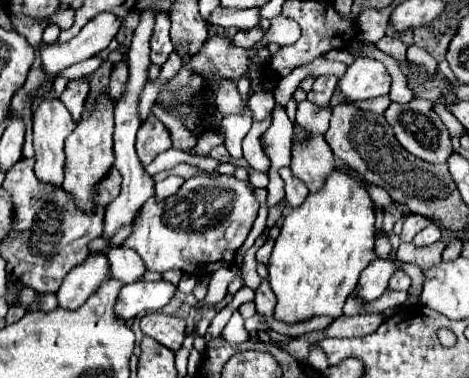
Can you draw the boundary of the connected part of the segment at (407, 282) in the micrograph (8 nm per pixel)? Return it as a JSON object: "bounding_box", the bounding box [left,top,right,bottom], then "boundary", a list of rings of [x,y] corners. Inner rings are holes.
{"bounding_box":[389,269,411,291],"boundary":[[[397,269],[393,273],[393,277],[389,279],[389,289],[395,289],[395,291],[407,291],[411,287],[411,277],[403,271],[403,269]]]}

